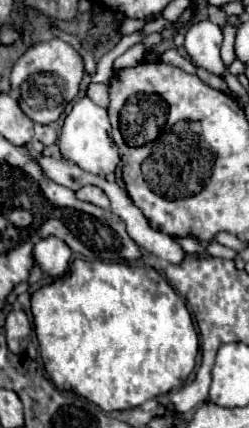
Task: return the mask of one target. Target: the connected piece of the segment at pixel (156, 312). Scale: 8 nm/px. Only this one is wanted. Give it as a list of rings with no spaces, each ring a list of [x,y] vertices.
[[[75,259],[65,277],[31,295],[31,311],[39,353],[51,381],[59,389],[93,401],[103,411],[131,409],[181,387],[193,371],[199,354],[199,334],[185,299],[155,269],[129,265],[124,260]]]

